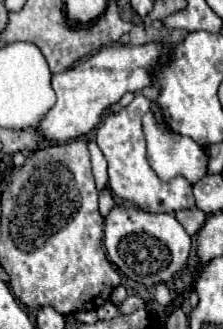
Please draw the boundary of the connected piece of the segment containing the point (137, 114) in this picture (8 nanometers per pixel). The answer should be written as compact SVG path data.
M137 92L135 100L127 108L123 108L117 114L109 114L97 126L97 146L101 148L105 160L109 162L109 188L117 198L127 200L149 212L177 212L193 208L193 186L187 184L187 180L183 180L181 176L171 180L171 184L163 184L163 180L155 176L147 162L145 138L141 130L141 118L147 112L147 108L151 108L151 100Z

